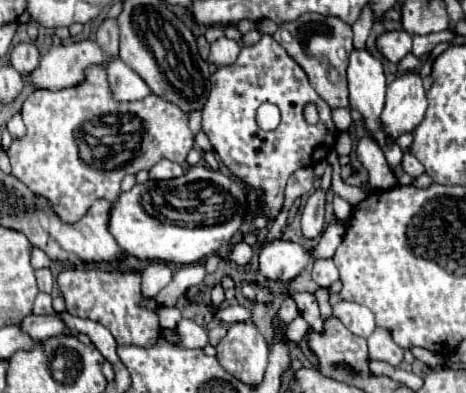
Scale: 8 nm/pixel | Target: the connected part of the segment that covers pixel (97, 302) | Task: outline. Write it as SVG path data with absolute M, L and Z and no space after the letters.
M70 268L58 276L58 286L66 300L66 312L104 324L118 346L154 346L162 334L156 316L156 300L142 298L140 272L102 272Z

